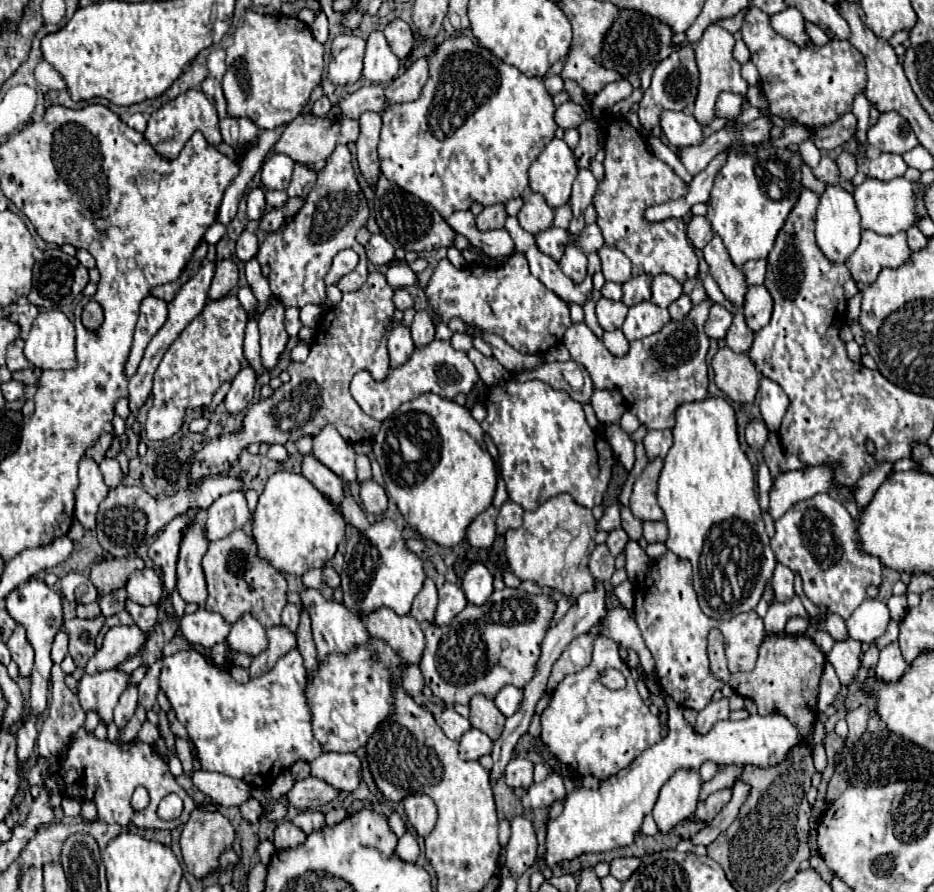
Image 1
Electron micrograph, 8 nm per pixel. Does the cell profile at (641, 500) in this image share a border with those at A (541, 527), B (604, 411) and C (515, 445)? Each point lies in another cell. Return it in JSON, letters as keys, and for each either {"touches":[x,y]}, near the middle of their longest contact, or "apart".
{"A":"apart","B":"apart","C":"apart"}

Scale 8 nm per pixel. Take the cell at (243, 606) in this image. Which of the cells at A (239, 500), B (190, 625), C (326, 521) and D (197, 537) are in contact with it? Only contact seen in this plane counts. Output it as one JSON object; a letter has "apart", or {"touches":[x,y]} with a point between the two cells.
{"A":{"touches":[227,534]},"B":{"touches":[219,614]},"C":{"touches":[262,555]},"D":{"touches":[204,574]}}

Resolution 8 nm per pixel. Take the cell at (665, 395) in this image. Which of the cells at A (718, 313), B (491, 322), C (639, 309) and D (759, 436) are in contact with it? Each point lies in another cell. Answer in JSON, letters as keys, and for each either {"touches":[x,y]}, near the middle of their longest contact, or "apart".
{"A":{"touches":[706,322]},"B":{"touches":[565,333]},"C":{"touches":[655,332]},"D":"apart"}

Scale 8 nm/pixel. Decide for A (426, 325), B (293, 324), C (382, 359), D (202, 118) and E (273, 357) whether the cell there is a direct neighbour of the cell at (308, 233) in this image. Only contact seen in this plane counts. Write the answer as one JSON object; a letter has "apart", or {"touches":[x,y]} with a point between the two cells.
{"A":"apart","B":{"touches":[292,307]},"C":{"touches":[359,287]},"D":"apart","E":{"touches":[278,301]}}

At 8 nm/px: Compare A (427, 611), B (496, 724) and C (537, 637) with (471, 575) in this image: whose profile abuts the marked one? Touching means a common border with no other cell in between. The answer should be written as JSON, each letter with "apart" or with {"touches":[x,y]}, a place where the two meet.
{"A":"apart","B":"apart","C":{"touches":[484,604]}}

